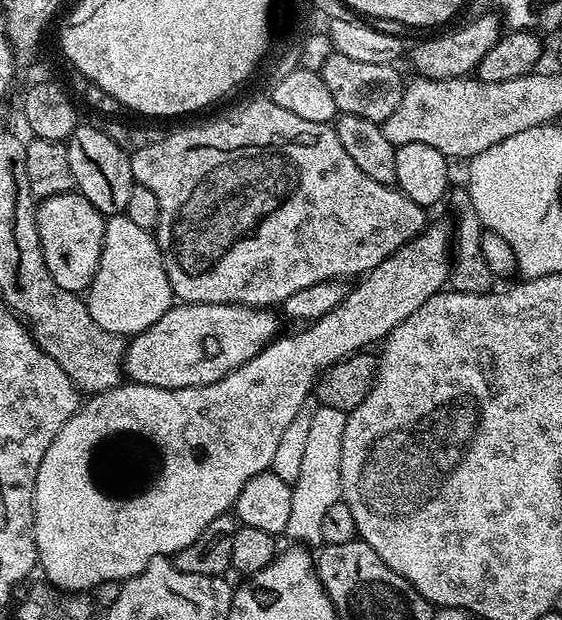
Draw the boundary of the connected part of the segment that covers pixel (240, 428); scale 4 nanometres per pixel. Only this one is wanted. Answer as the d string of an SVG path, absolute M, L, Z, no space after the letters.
M426 224L423 233L411 238L403 247L399 247L399 251L395 251L390 257L383 259L383 263L379 263L370 273L364 274L350 288L343 303L339 303L339 307L327 311L327 315L323 315L318 321L298 328L301 330L291 334L290 337L278 336L268 345L264 345L259 351L259 355L247 359L247 363L243 363L243 367L223 375L223 379L219 379L215 383L186 389L164 389L150 385L122 383L114 389L92 394L78 408L76 415L61 428L59 435L55 435L51 447L47 447L45 458L39 467L39 475L35 479L33 538L37 548L40 572L45 572L44 580L57 591L68 591L69 593L93 591L89 589L103 584L104 581L114 581L114 583L127 581L130 577L139 575L139 571L143 571L143 567L147 567L147 563L151 563L156 557L169 557L183 547L187 547L187 543L195 543L195 539L199 539L203 527L207 527L207 523L211 523L211 519L229 513L236 506L239 491L243 491L247 479L255 479L255 475L269 469L271 459L275 459L275 450L279 439L283 436L283 430L291 424L291 419L295 419L295 415L299 415L306 408L305 400L308 397L310 400L318 377L325 370L330 369L336 361L343 361L366 347L373 347L369 345L375 344L376 341L377 344L384 342L390 331L399 327L399 323L403 323L403 319L407 319L407 315L415 315L415 311L419 311L419 307L423 307L423 303L427 303L427 299L431 299L446 288L447 282L450 280L450 264L450 226L448 224L447 226Z

